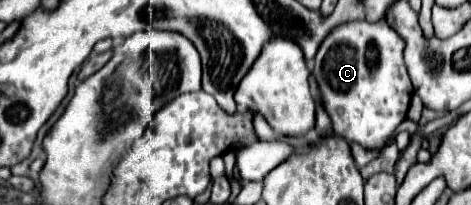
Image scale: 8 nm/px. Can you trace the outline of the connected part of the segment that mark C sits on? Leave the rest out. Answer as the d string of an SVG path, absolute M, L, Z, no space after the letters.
M352 20L336 26L322 42L316 52L314 64L314 78L320 88L322 104L332 120L334 134L342 136L348 142L358 142L368 150L382 150L390 138L390 134L406 120L406 112L410 106L410 98L414 94L410 76L404 64L404 40L386 24L380 22L366 22L366 20Z

